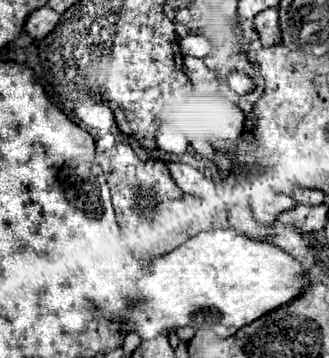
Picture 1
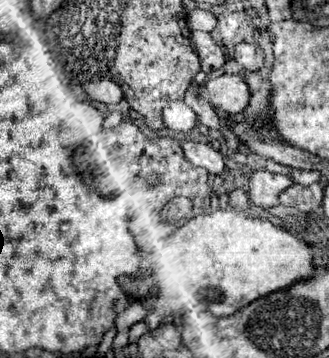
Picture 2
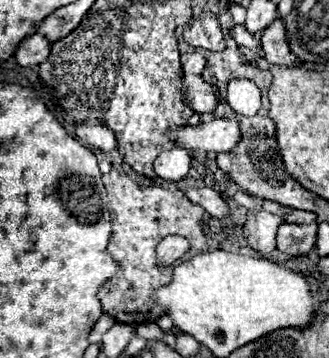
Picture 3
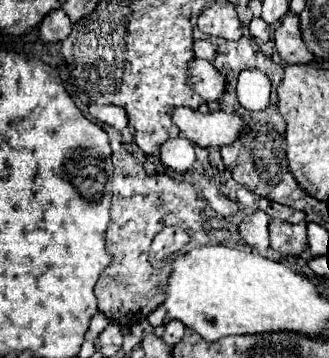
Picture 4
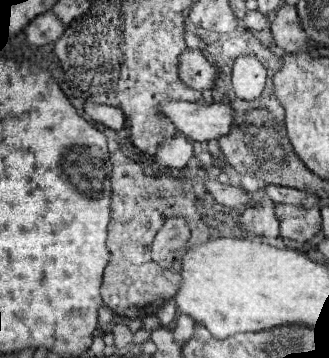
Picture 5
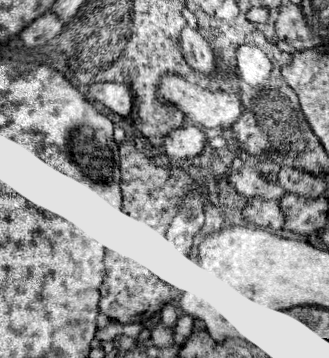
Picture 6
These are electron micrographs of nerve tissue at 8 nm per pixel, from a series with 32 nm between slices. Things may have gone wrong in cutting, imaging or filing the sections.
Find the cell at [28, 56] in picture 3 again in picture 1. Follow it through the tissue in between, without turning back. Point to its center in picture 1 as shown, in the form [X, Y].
[40, 24]

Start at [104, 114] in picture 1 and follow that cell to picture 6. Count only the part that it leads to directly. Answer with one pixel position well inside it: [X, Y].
[120, 100]

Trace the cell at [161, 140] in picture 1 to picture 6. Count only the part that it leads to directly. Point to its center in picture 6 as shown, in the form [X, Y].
[188, 141]

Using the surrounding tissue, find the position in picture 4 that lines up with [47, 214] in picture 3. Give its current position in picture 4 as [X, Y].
[56, 194]

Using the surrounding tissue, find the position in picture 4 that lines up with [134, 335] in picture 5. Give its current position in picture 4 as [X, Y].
[125, 341]

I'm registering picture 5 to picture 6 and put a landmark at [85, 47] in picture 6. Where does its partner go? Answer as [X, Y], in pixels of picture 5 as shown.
[80, 65]

